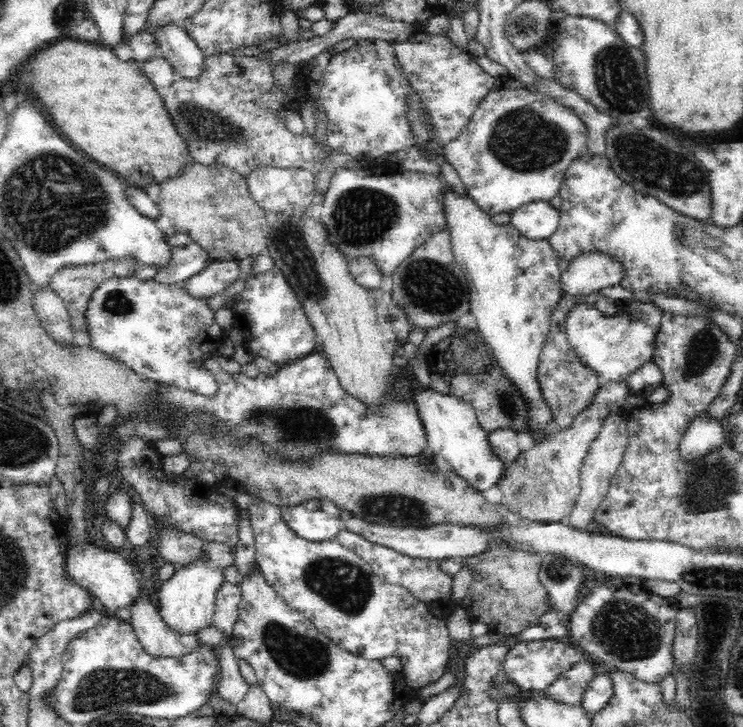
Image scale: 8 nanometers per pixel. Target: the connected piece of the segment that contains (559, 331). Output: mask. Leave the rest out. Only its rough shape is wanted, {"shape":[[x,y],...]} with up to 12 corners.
{"shape":[[600,292],[561,294],[539,354],[538,378],[554,421],[576,420],[600,386],[596,371],[567,341],[576,303],[605,315],[615,301]]}

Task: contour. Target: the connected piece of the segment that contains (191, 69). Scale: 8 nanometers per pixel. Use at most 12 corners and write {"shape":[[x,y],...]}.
{"shape":[[184,26],[152,33],[177,77],[196,78],[205,56]]}

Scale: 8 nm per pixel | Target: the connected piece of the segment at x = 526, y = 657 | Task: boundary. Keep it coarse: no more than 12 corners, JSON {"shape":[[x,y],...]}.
{"shape":[[568,640],[520,641],[502,675],[544,691],[587,657]]}

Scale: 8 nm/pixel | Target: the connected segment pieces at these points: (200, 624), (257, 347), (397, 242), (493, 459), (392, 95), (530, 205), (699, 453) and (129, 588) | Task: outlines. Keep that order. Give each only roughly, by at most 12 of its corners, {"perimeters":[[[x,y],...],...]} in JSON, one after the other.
{"perimeters":[[[206,541],[160,586],[169,630],[214,624],[216,592],[235,545]],[[280,269],[245,277],[234,325],[253,356],[314,352],[314,327]],[[340,168],[321,222],[384,277],[446,229],[443,178]],[[420,385],[416,403],[439,467],[480,492],[504,464],[472,406]],[[360,39],[319,87],[334,154],[417,144],[393,43]],[[545,200],[528,202],[511,223],[531,239],[548,239],[560,212]],[[707,411],[689,422],[679,449],[688,461],[727,439],[725,422]],[[70,545],[64,570],[112,616],[140,596],[118,551]]]}

